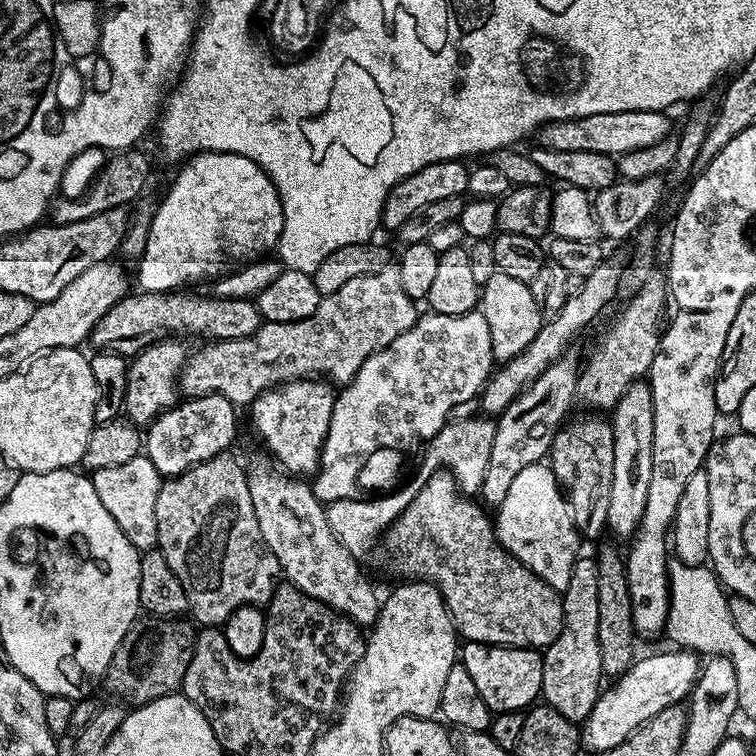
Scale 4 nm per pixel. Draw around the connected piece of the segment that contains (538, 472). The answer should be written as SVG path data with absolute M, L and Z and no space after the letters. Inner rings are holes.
M547 463L526 466L515 475L506 498L495 509L494 527L498 543L554 591L562 594L570 586L572 567L581 555L582 537L572 524L565 493Z

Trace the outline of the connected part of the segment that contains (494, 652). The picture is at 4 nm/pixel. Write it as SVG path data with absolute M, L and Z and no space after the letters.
M468 642L462 648L462 663L470 673L478 694L482 694L482 702L486 702L486 706L493 714L527 710L537 703L541 695L544 658L537 649Z

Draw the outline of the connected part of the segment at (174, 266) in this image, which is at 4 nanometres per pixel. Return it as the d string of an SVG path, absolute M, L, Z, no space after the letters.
M198 152L191 157L193 159L177 174L172 180L172 185L168 188L168 193L164 196L164 201L152 212L152 225L146 238L146 250L138 257L140 269L134 272L134 280L138 285L139 291L142 292L175 292L183 289L185 286L192 286L195 280L208 280L213 278L223 278L229 272L236 271L237 268L251 264L252 261L258 260L269 255L268 252L277 247L280 243L282 226L284 225L284 215L282 214L282 202L278 190L274 186L272 179L261 170L250 158L242 158L242 154L230 154L229 152Z

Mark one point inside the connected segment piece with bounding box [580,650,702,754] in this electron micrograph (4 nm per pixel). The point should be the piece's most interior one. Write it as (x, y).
(649, 685)

